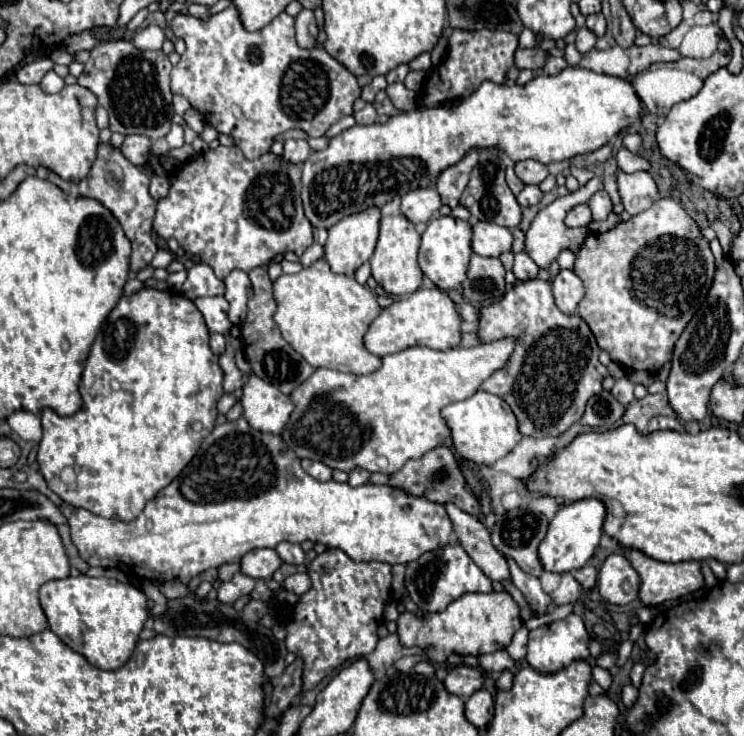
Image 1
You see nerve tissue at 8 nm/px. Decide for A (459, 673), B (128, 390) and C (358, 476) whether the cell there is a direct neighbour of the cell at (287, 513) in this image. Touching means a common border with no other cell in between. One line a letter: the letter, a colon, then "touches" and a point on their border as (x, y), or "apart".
A: apart
B: touches (148, 500)
C: touches (357, 485)

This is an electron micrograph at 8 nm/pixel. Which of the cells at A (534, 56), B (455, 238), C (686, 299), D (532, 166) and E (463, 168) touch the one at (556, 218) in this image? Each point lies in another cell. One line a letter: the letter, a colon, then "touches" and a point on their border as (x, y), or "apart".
A: apart
B: apart
C: touches (582, 242)
D: apart
E: apart

